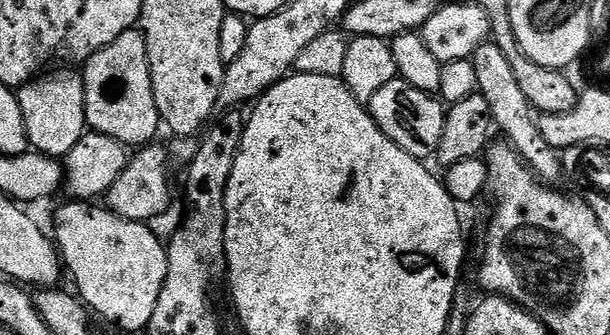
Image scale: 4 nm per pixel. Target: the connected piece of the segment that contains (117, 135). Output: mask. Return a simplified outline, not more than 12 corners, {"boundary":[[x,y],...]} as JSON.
{"boundary":[[122,32],[83,63],[91,129],[129,148],[162,130],[146,40]]}

